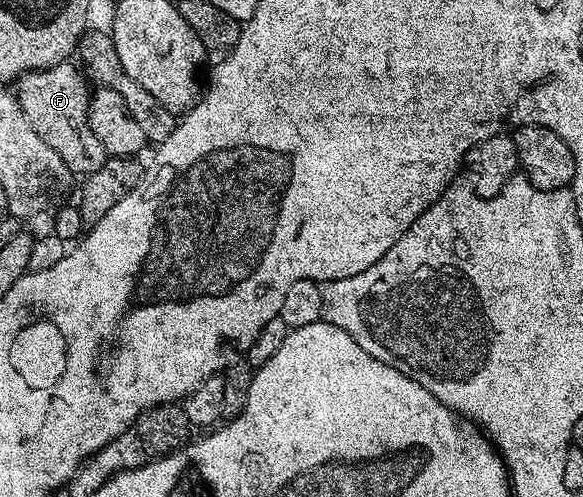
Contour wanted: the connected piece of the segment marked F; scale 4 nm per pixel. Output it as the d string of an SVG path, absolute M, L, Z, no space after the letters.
M67 61L57 63L54 67L49 67L47 71L30 71L23 75L16 83L16 94L20 109L24 109L24 117L28 117L28 125L48 141L48 145L60 155L60 161L68 165L68 169L75 176L85 177L91 175L96 169L100 169L108 158L104 145L96 141L96 133L92 133L92 125L88 125L88 105L90 104L91 88L86 87L88 79L77 66L73 67L73 62Z

